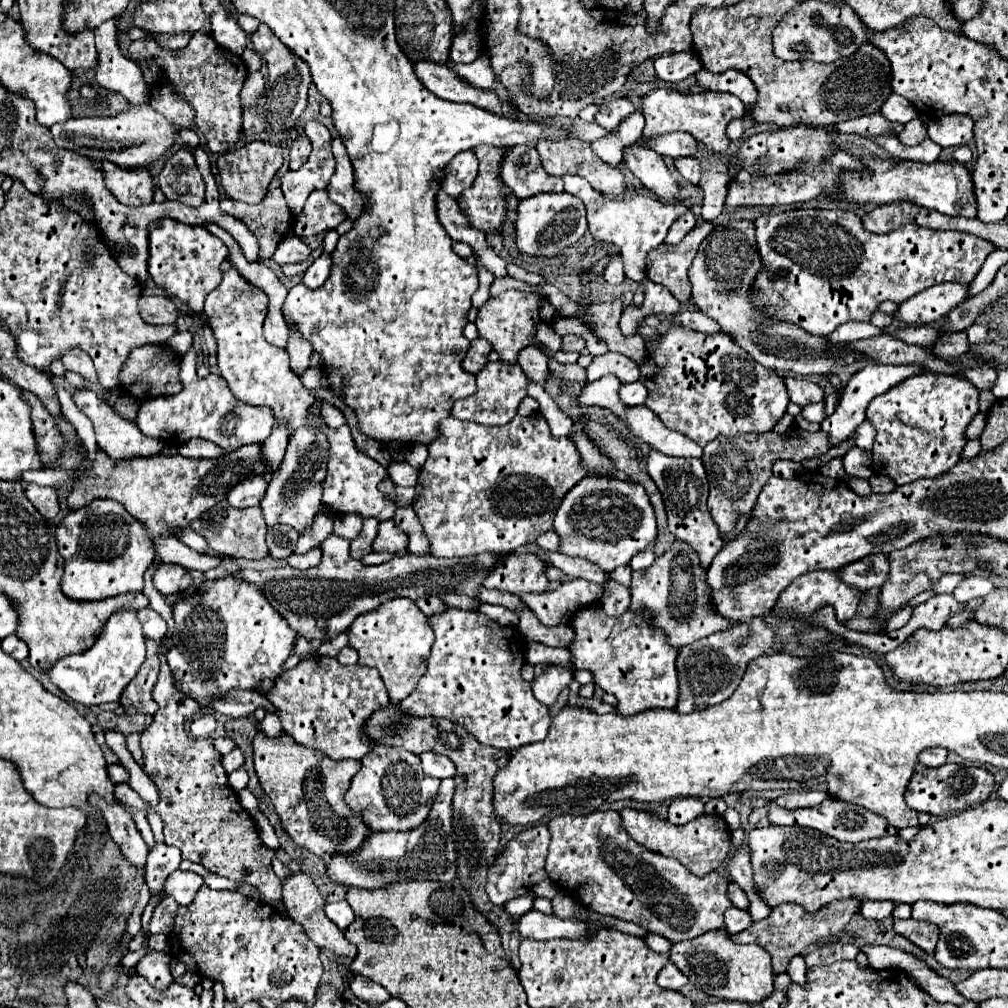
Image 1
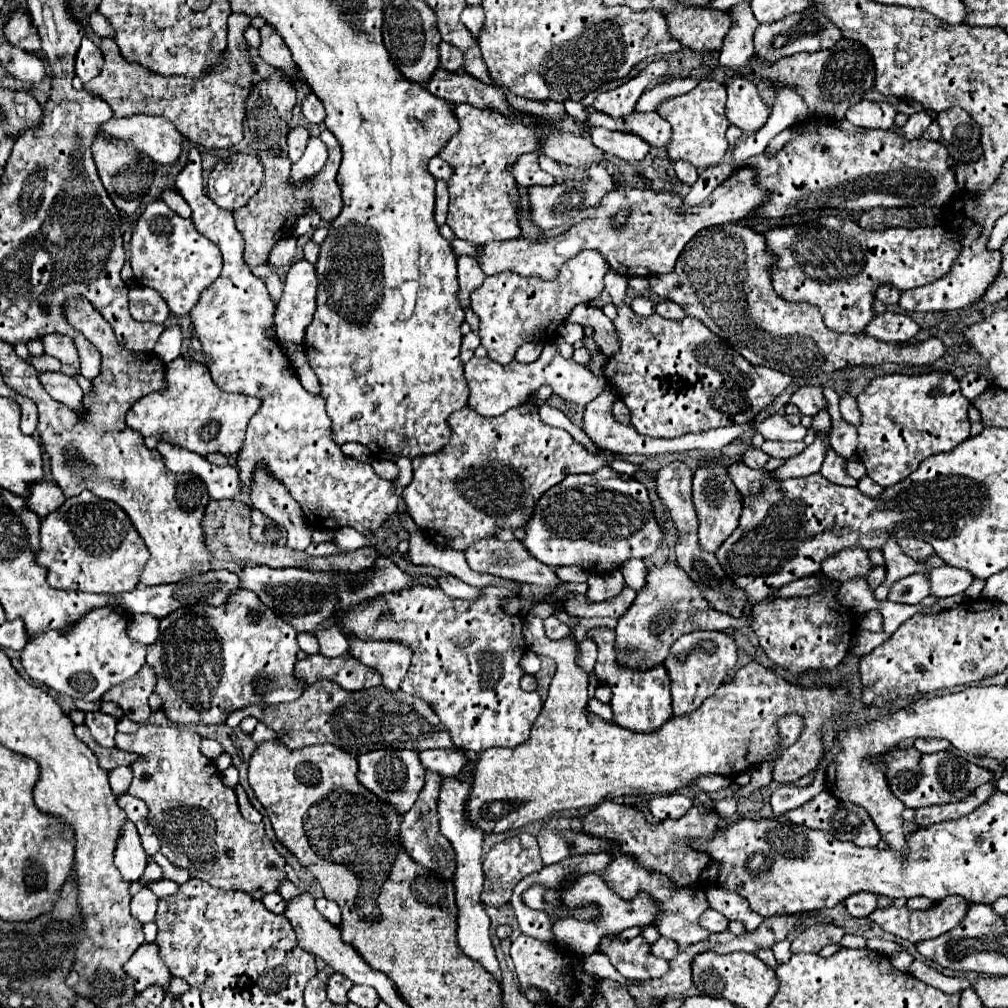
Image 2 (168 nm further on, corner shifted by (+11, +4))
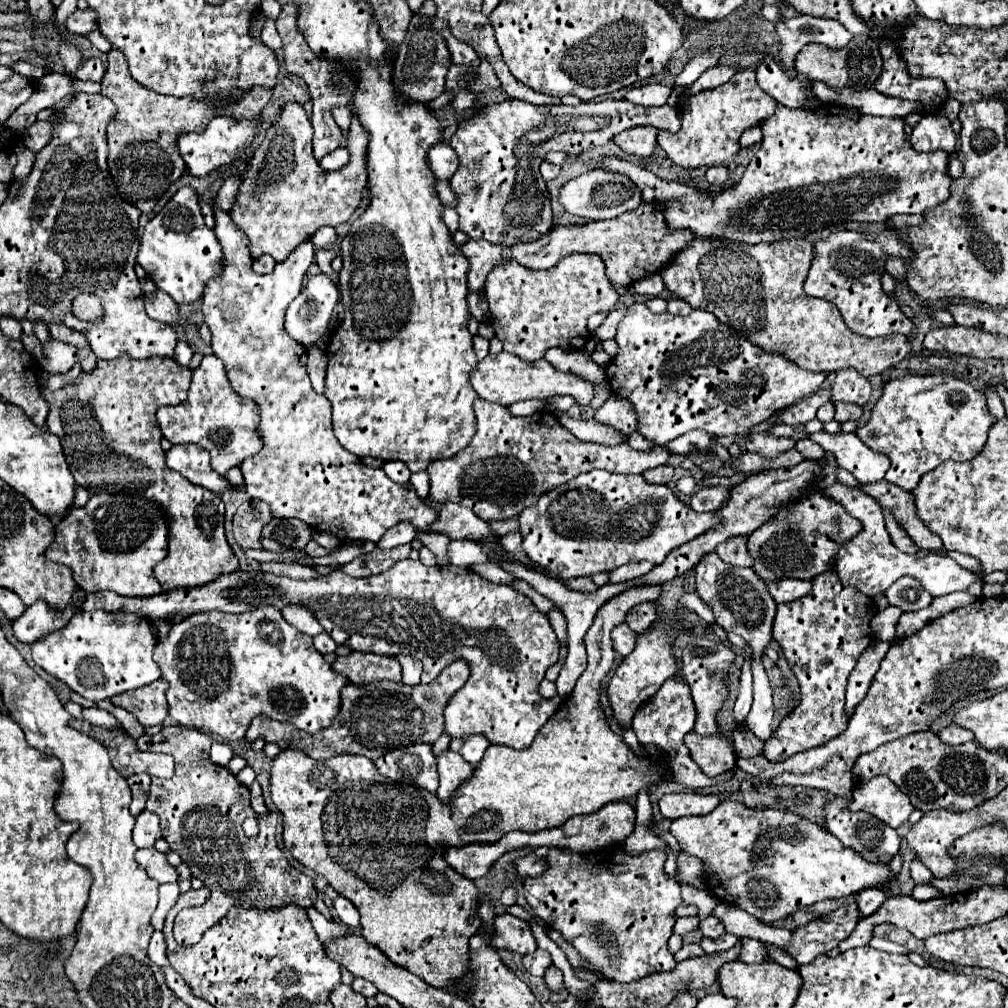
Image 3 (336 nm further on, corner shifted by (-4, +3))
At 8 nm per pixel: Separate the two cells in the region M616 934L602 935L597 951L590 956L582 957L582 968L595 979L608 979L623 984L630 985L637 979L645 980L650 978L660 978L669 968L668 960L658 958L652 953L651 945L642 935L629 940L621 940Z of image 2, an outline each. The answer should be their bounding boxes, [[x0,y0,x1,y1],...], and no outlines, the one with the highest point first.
[[596,935,669,982],[582,952,631,986]]

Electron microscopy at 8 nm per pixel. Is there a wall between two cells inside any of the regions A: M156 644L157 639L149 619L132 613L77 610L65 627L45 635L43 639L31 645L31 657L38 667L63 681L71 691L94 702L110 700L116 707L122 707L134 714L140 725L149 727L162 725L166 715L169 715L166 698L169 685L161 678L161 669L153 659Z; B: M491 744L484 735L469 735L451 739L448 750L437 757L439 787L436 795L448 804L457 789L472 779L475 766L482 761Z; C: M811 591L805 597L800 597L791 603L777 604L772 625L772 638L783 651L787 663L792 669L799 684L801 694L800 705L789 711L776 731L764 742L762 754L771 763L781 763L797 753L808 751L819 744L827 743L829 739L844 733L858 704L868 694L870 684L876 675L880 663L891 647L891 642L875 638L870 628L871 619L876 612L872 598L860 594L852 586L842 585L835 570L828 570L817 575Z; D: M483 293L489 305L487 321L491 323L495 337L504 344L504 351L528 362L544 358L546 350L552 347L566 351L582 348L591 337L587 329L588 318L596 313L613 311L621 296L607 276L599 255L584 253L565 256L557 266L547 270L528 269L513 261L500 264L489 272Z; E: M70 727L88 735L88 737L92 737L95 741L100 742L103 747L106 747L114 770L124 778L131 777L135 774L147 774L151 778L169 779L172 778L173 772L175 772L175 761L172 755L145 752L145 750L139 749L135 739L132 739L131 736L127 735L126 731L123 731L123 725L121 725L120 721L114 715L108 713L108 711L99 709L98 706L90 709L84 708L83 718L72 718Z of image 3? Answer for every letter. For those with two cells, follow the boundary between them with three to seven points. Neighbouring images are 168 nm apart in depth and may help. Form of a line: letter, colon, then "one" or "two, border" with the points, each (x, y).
A: two, border (161, 678), (157, 678), (132, 690), (120, 692), (109, 699)
B: two, border (448, 750), (457, 752), (474, 766)
C: two, border (875, 639), (859, 655), (853, 669), (847, 676), (844, 693), (844, 712), (848, 718)
D: one
E: two, border (83, 718), (98, 726), (122, 730)

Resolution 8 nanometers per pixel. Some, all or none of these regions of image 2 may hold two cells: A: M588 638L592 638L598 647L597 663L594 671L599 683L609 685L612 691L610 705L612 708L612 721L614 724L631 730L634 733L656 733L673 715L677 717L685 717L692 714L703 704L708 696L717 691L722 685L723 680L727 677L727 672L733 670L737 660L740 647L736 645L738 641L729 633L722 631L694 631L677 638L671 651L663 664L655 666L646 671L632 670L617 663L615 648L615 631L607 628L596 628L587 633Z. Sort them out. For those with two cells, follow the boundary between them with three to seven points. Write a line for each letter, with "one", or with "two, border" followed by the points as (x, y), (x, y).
A: two, border (661, 665), (666, 670), (669, 678), (671, 707), (674, 714)

